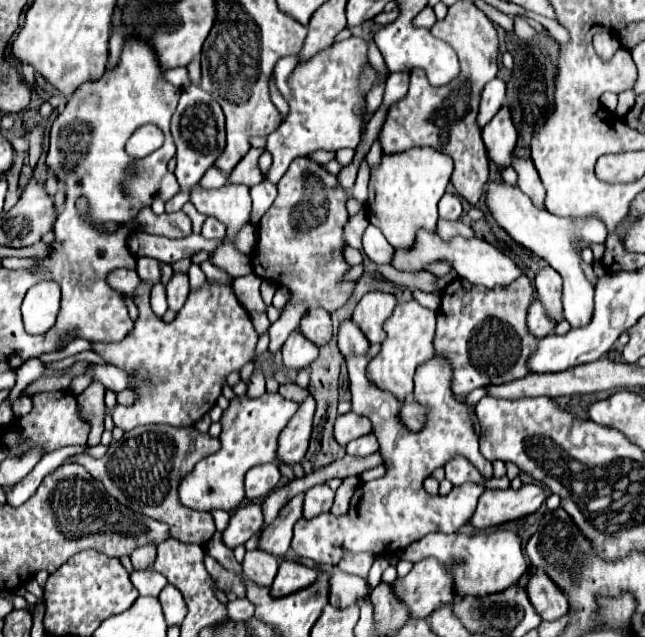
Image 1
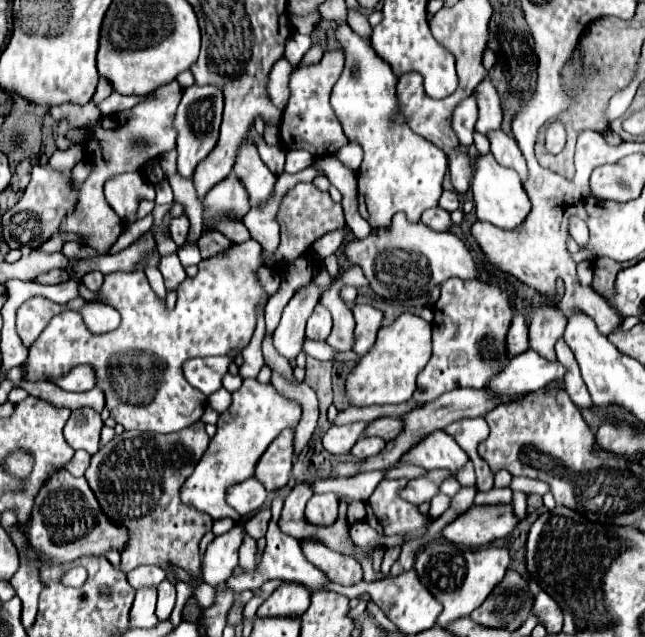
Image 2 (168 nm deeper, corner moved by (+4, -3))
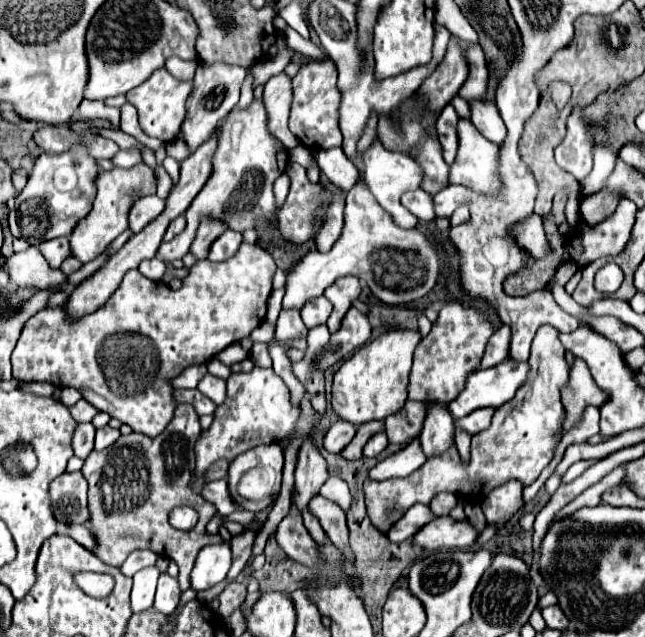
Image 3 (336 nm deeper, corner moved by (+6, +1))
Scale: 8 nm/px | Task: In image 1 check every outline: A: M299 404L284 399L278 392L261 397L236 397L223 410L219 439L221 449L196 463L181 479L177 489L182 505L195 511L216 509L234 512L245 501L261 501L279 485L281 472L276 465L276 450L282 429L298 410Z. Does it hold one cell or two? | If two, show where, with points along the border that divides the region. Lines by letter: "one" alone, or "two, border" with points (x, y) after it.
A: two, border (275, 461), (257, 464), (245, 473), (243, 491), (246, 500)

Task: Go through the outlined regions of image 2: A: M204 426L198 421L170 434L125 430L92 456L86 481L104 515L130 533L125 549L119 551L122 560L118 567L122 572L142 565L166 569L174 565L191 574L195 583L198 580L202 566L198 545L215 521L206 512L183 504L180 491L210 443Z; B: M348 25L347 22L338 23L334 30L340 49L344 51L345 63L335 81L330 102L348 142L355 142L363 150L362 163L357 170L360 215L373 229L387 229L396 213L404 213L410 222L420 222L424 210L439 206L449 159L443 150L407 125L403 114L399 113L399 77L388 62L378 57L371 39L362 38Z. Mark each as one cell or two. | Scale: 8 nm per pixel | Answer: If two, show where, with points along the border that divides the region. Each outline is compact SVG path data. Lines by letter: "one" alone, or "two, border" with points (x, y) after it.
A: one
B: one

